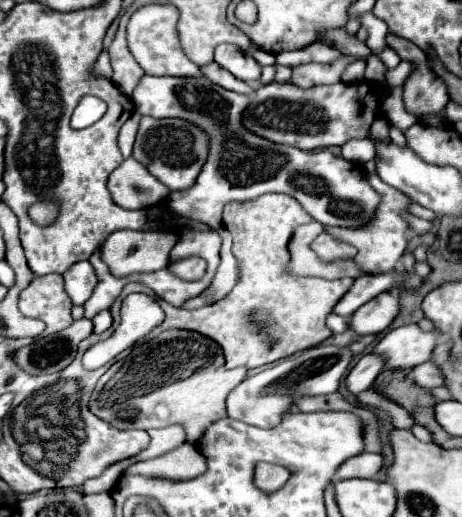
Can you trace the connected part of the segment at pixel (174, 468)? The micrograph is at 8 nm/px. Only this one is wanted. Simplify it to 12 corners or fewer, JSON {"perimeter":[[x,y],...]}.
{"perimeter":[[193,445],[131,465],[123,475],[187,481],[205,471]]}

